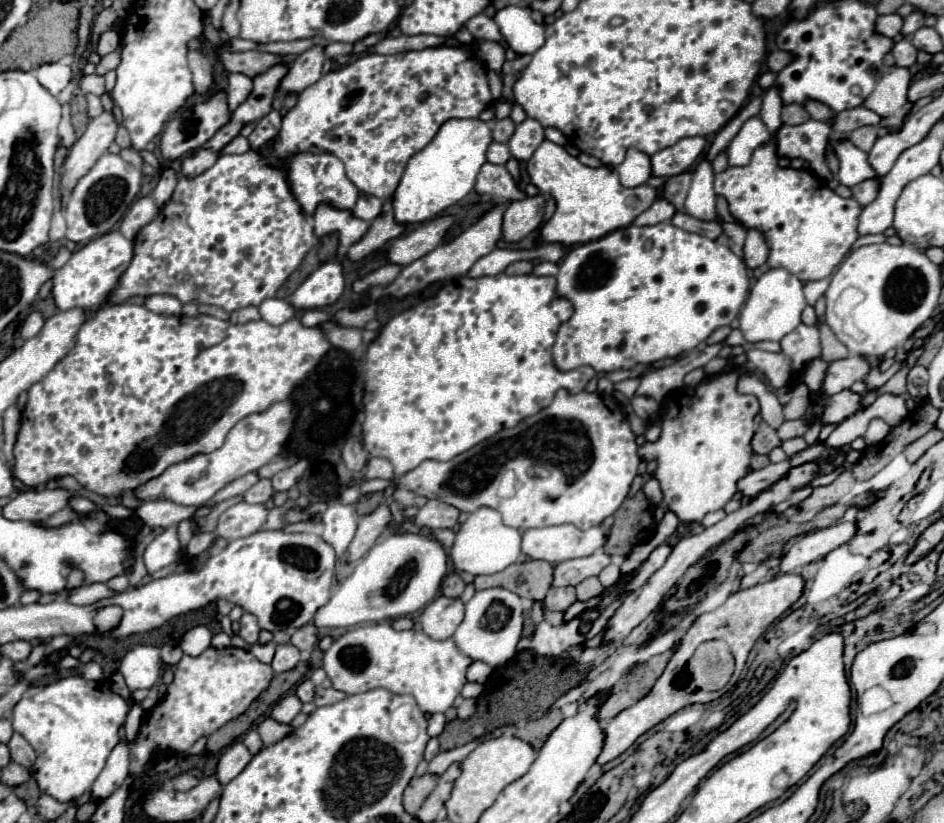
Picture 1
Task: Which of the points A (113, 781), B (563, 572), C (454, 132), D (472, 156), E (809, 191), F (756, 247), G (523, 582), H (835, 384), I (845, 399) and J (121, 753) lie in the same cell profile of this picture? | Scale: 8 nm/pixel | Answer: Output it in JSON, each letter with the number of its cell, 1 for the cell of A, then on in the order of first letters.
{"A":1,"B":2,"C":3,"D":3,"E":4,"F":5,"G":6,"H":7,"I":8,"J":1}

